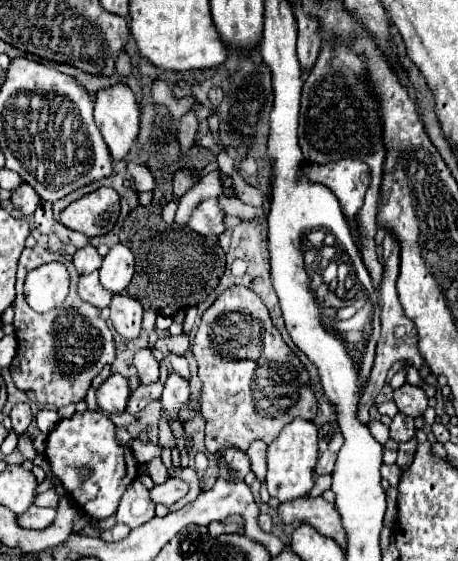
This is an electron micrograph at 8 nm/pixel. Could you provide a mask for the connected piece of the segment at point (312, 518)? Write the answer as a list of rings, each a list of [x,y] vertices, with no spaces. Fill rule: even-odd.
[[[307,495],[307,497],[301,497],[301,501],[281,503],[277,513],[285,525],[309,523],[321,535],[331,537],[339,545],[345,545],[345,531],[341,529],[341,521],[337,517],[335,505],[327,503],[323,497]]]

